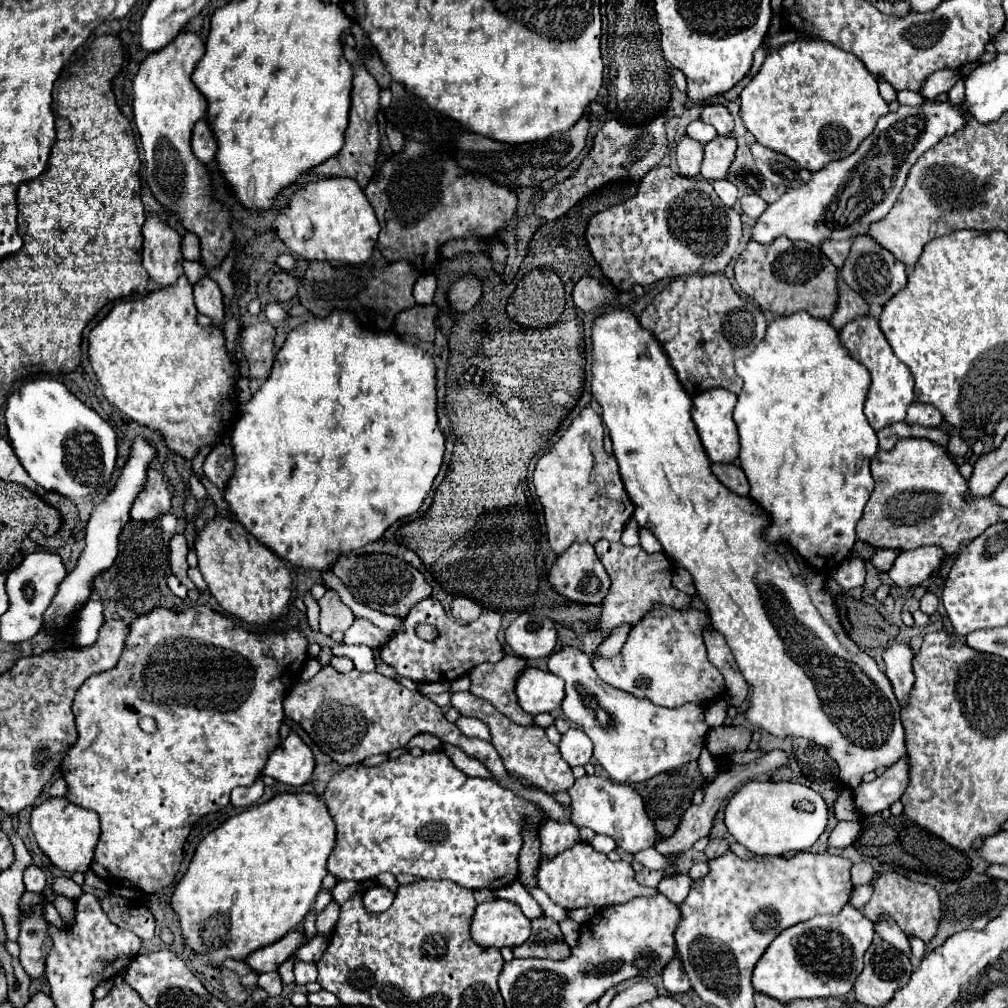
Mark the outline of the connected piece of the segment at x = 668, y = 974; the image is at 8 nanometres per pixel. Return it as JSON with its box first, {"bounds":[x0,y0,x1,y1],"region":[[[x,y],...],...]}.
{"bounds":[662,957,690,995],"region":[[[674,957],[674,959],[666,965],[666,969],[664,969],[664,973],[662,973],[662,979],[664,979],[664,987],[666,987],[672,995],[676,995],[676,993],[686,993],[686,991],[690,989],[690,981],[688,981],[688,977],[686,977],[686,973],[684,973],[682,963],[680,963],[678,957]]]}

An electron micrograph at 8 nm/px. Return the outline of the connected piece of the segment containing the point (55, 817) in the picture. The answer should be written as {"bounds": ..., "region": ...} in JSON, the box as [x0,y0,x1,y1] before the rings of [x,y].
{"bounds":[30,797,100,873],"region":[[[66,797],[46,799],[44,803],[32,809],[30,827],[36,837],[38,847],[42,849],[44,855],[48,855],[54,867],[68,873],[76,873],[76,871],[86,873],[90,869],[94,849],[100,837],[100,821],[96,813],[88,809],[80,809],[78,805],[72,805]]]}

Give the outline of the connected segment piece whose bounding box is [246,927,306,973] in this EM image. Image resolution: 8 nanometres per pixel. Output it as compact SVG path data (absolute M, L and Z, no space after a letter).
M302 927L290 931L286 937L282 937L280 941L262 947L258 951L254 951L246 963L256 971L256 973L268 973L268 971L276 971L278 965L282 965L300 945L306 943L306 931Z

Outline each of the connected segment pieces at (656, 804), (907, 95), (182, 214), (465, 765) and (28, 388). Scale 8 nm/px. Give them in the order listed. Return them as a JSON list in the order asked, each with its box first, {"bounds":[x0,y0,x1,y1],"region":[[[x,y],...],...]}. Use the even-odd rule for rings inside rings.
[{"bounds":[632,761,706,837],"region":[[[692,761],[692,763],[688,763],[688,765],[682,765],[680,769],[670,769],[670,771],[666,771],[666,773],[660,773],[660,775],[656,775],[656,777],[644,781],[644,783],[636,783],[636,785],[632,785],[632,787],[642,795],[644,803],[646,803],[646,811],[648,811],[648,815],[652,817],[652,821],[656,823],[658,835],[668,837],[668,835],[672,835],[672,833],[676,831],[676,827],[678,827],[676,821],[682,817],[684,809],[686,809],[688,803],[690,803],[688,797],[692,797],[694,791],[700,789],[700,787],[704,787],[704,785],[706,785],[706,779],[700,775],[698,761]]]},{"bounds":[898,91,924,107],"region":[[[900,91],[900,93],[898,93],[898,101],[900,101],[900,105],[918,107],[918,105],[924,103],[924,95],[920,95],[920,93],[912,93],[912,91]]]},{"bounds":[132,31,232,267],"region":[[[182,31],[164,49],[150,53],[142,63],[132,81],[132,109],[134,121],[140,131],[146,173],[144,179],[160,205],[178,217],[180,225],[200,237],[202,257],[206,267],[218,267],[224,253],[232,247],[232,229],[228,211],[212,201],[210,197],[210,177],[200,161],[196,161],[190,135],[196,121],[204,117],[206,101],[192,85],[192,71],[204,55],[204,37],[200,33]]]},{"bounds":[442,745,492,779],"region":[[[444,745],[442,747],[444,749],[444,753],[452,759],[452,763],[460,769],[460,771],[464,771],[466,775],[476,775],[476,777],[486,777],[486,779],[492,779],[492,775],[490,775],[490,771],[478,761],[478,759],[474,759],[474,757],[468,757],[462,749],[458,749],[458,747],[452,747],[452,745]]]},{"bounds":[6,379,118,499],"region":[[[38,379],[22,385],[16,393],[12,393],[8,397],[8,407],[6,407],[6,427],[8,427],[8,439],[22,467],[46,491],[60,493],[68,499],[88,497],[102,483],[110,481],[116,469],[118,441],[114,427],[108,421],[104,421],[94,409],[86,407],[78,397],[74,397],[60,381]]]}]

